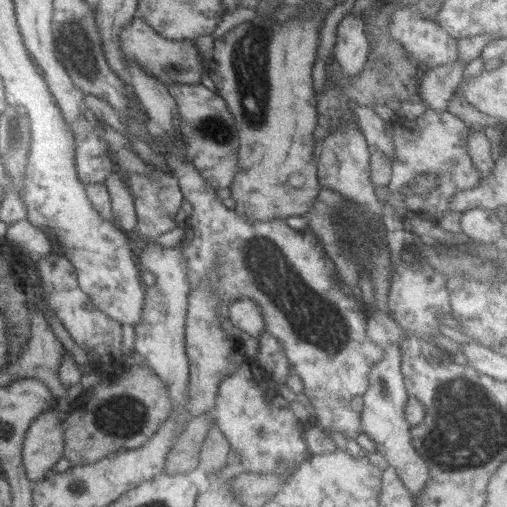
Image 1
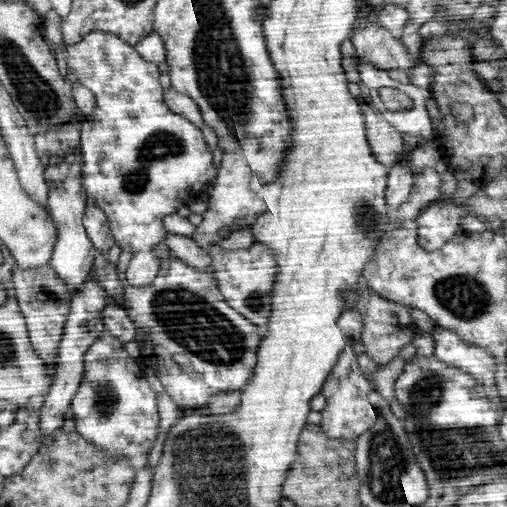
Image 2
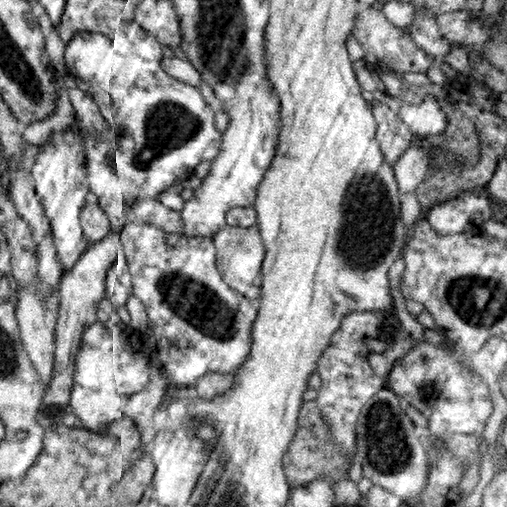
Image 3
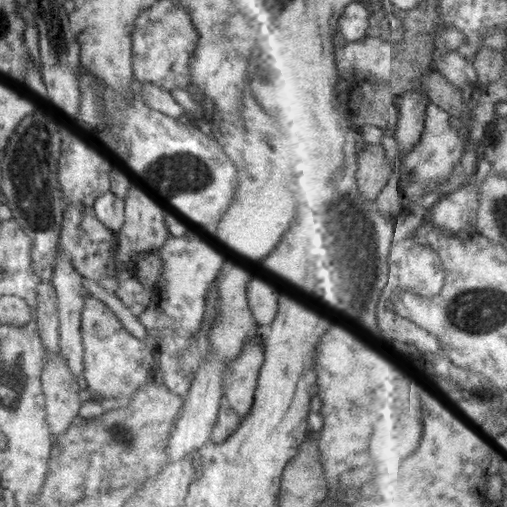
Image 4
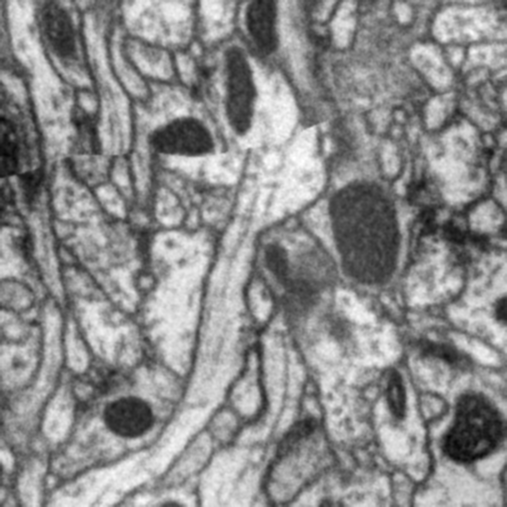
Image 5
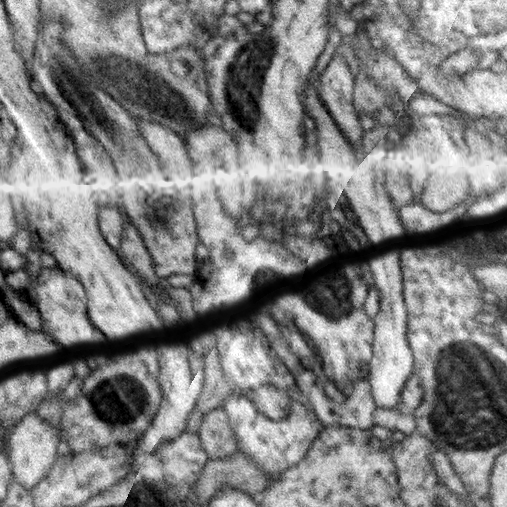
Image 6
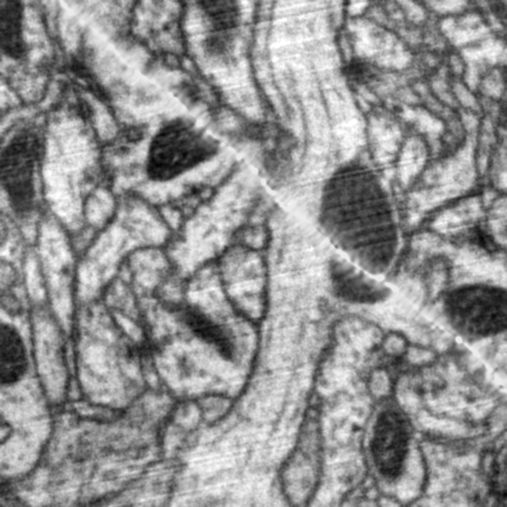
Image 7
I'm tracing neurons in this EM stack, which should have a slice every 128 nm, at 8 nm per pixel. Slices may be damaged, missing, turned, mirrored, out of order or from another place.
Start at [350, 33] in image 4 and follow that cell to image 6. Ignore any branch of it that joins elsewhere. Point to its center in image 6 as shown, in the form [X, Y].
[337, 84]

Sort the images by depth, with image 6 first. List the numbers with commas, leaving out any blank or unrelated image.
6, 1, 5, 4, 7, 3, 2

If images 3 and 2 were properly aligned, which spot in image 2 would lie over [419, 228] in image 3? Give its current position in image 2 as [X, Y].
[413, 227]

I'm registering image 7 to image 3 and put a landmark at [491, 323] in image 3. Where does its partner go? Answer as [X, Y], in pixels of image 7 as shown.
[484, 331]

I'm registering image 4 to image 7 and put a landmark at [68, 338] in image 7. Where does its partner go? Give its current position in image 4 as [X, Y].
[75, 345]

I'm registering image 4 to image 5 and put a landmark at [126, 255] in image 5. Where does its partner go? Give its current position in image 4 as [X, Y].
[128, 266]

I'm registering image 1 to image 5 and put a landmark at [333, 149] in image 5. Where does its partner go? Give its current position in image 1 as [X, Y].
[321, 152]

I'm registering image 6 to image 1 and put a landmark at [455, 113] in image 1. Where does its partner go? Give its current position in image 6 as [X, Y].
[459, 120]

